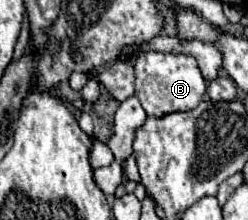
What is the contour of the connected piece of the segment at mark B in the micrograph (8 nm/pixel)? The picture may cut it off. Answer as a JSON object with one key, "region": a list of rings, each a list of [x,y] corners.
{"region":[[[144,52],[134,64],[136,72],[136,98],[142,102],[142,108],[150,118],[162,118],[172,112],[192,110],[200,104],[206,94],[206,82],[200,74],[194,56],[188,54],[162,54],[162,52]]]}

